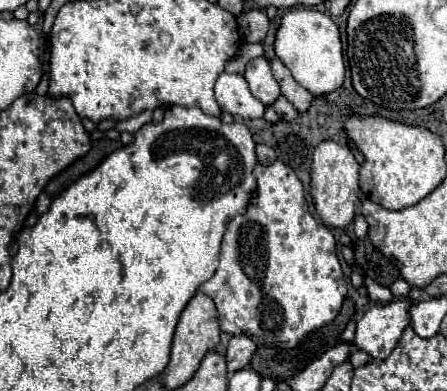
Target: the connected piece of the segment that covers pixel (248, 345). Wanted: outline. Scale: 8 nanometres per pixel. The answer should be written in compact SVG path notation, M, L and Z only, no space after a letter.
M236 335L230 339L228 343L228 351L226 351L226 365L228 365L228 373L236 373L238 369L244 369L252 355L256 351L256 343L248 337L248 335Z

